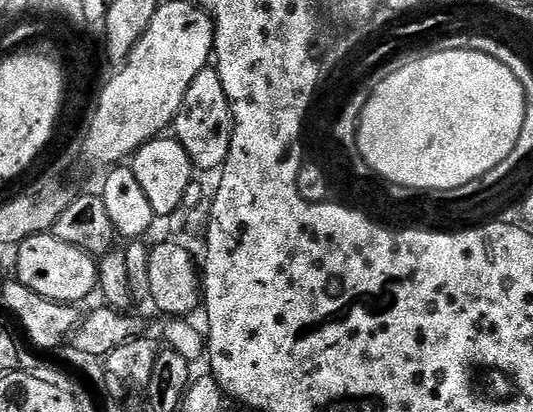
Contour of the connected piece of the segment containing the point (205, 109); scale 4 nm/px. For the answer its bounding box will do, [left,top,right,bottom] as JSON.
[172,67,233,172]

